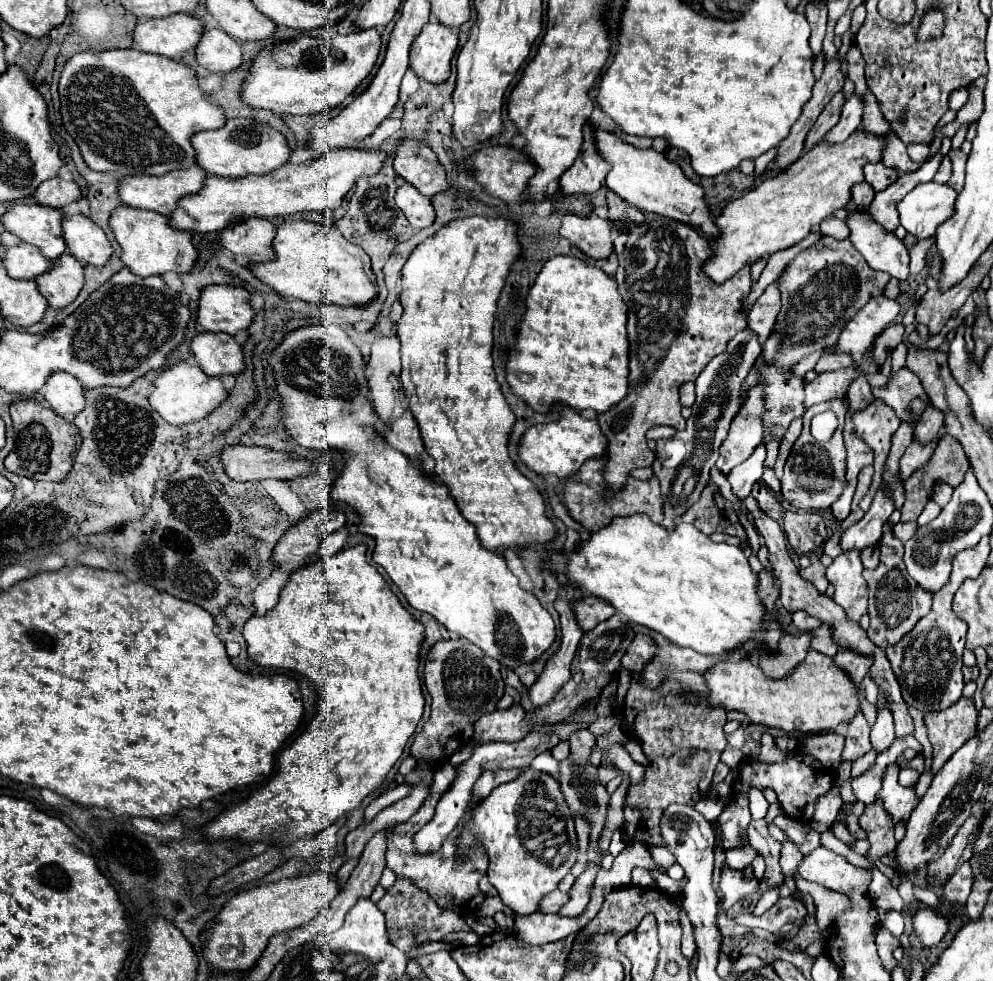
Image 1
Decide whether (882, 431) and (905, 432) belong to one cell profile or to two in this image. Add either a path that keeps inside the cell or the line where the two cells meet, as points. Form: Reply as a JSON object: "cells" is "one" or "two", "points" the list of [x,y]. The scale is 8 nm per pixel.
{"cells":"two","points":[[883,482],[883,473],[891,450],[891,441],[894,437],[894,434],[898,431],[898,428],[902,425],[902,422]]}

